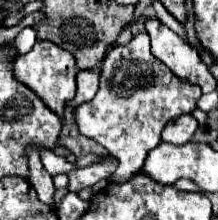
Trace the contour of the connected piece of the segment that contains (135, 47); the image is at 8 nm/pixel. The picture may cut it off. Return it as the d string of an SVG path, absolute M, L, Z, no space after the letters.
M139 33L129 43L111 47L105 55L97 95L77 107L79 133L101 143L117 159L111 181L123 183L143 167L147 153L161 143L163 127L175 117L191 113L199 95L197 85L171 75L171 69L151 55L147 33Z

